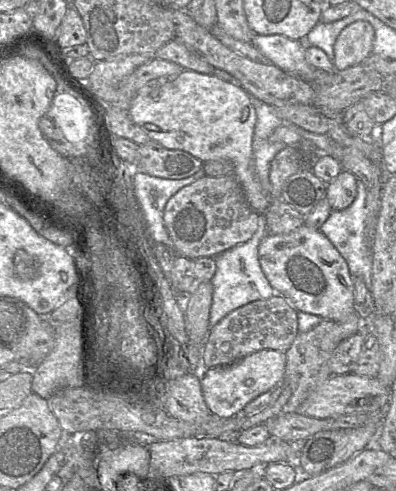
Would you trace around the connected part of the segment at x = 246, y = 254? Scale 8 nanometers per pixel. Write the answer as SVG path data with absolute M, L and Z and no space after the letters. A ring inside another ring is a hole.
M259 213L258 227L252 238L214 258L216 272L211 279L213 297L209 314L209 330L232 311L255 301L269 299L279 293L271 287L259 263L258 247L266 235L265 214Z

